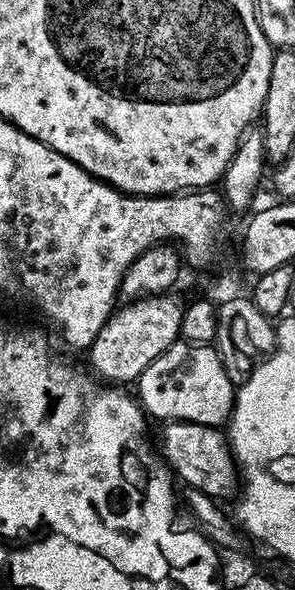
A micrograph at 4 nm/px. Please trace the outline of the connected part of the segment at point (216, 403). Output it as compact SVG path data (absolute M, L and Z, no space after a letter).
M176 342L173 346L169 346L169 350L165 350L165 354L149 362L146 370L139 375L137 399L144 413L151 418L156 416L159 422L184 420L194 424L204 424L210 428L219 428L230 421L231 412L235 409L237 384L236 381L231 381L231 376L227 371L229 368L224 357L211 344Z

